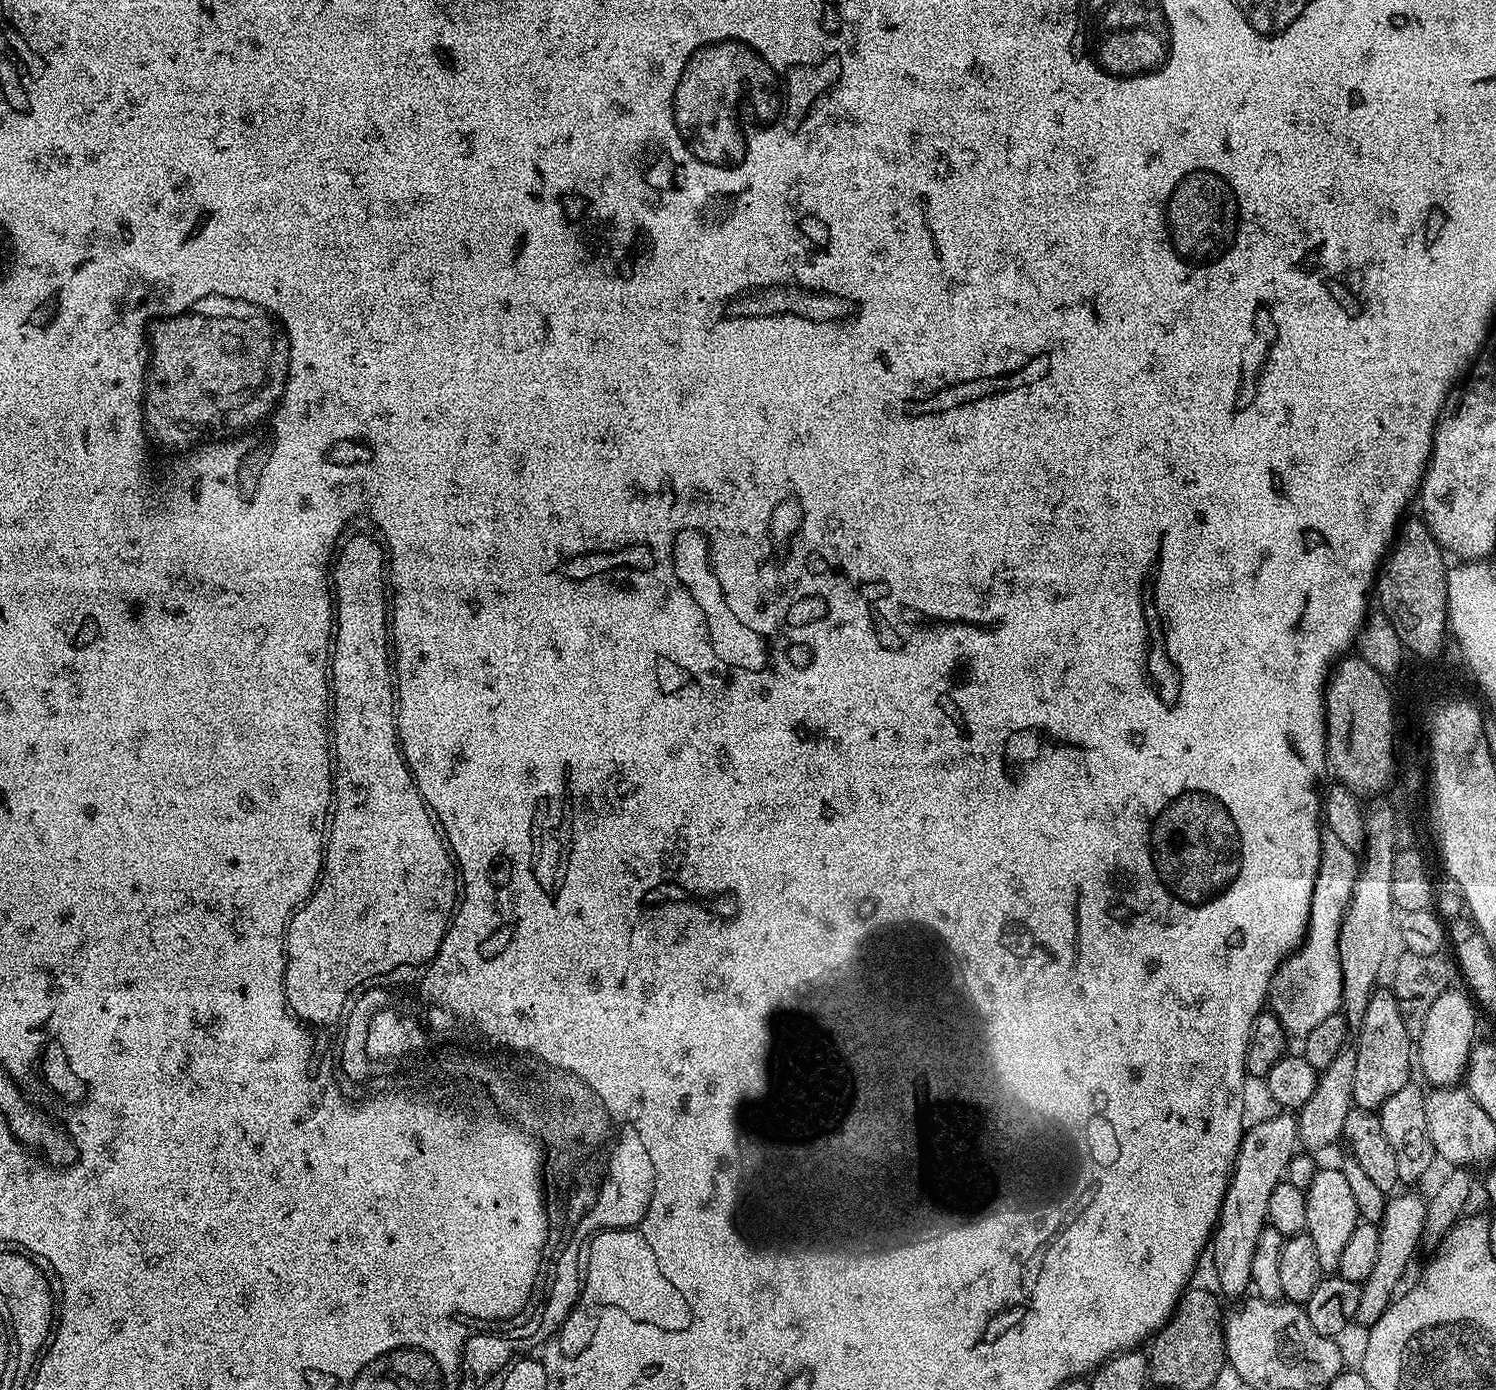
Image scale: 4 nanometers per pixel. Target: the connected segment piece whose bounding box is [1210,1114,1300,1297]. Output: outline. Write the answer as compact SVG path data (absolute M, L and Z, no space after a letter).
M1279 1114L1269 1121L1260 1122L1247 1129L1241 1138L1236 1164L1216 1220L1216 1231L1210 1241L1210 1255L1218 1274L1221 1297L1243 1297L1243 1292L1251 1289L1250 1265L1254 1263L1258 1234L1262 1234L1268 1222L1270 1193L1285 1179L1288 1164L1297 1155L1299 1144L1300 1125L1292 1114Z

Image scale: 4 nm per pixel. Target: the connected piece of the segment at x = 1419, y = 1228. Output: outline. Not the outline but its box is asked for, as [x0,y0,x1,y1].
[1355,1190,1426,1326]

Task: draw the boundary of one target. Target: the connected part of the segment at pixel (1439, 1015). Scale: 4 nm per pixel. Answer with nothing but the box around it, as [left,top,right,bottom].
[1418,990,1477,1088]

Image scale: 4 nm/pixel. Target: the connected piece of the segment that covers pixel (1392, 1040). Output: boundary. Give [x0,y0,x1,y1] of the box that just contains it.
[1354,990,1414,1110]

